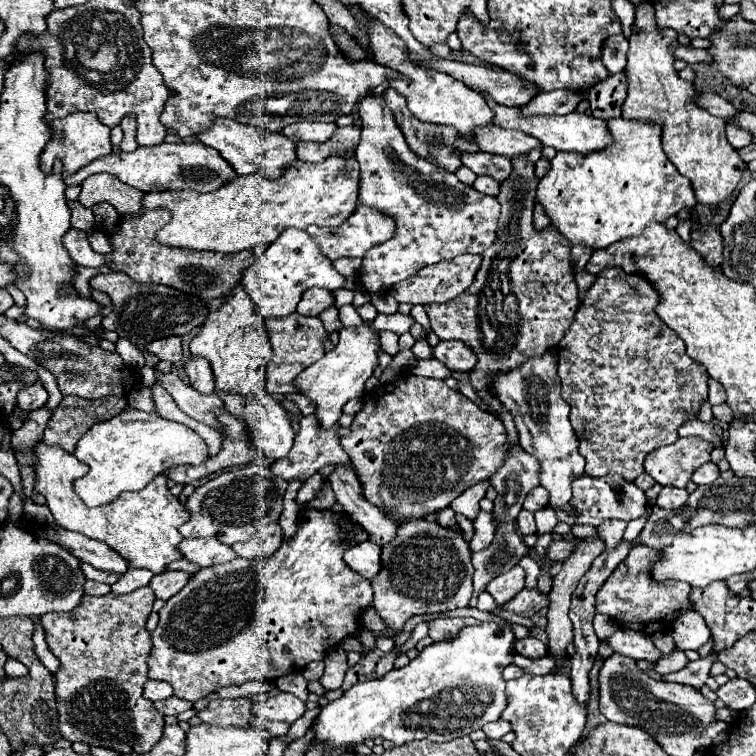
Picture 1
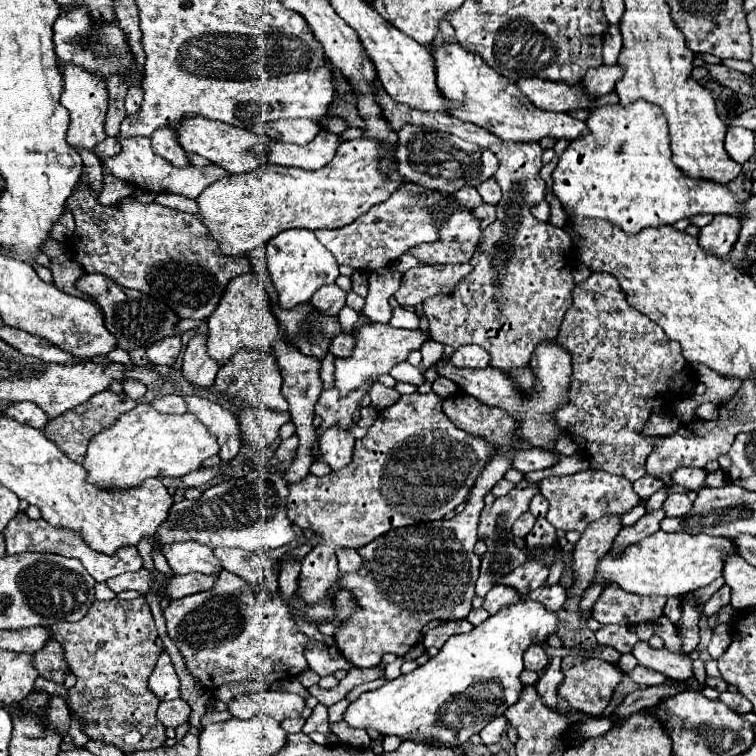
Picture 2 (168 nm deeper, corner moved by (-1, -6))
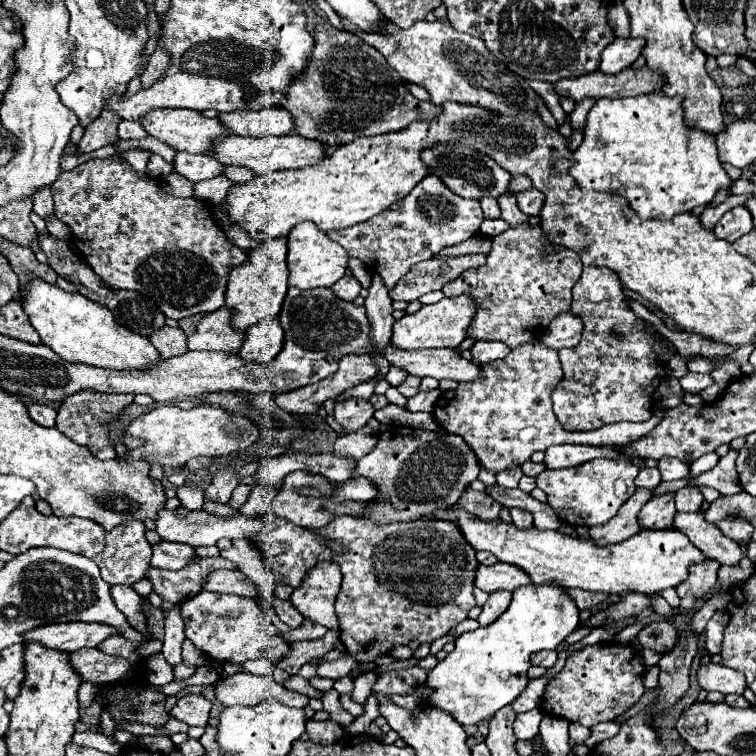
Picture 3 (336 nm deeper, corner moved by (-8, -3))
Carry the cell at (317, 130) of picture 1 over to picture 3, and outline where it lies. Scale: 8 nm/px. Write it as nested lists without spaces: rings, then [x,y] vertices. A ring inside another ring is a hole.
[[[270,107],[260,111],[230,111],[218,113],[218,121],[232,135],[266,137],[266,135],[286,135],[292,133],[294,123],[288,111],[282,107]]]

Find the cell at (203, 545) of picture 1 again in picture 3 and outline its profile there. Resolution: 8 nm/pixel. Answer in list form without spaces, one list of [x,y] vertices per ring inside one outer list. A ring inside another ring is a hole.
[[[160,541],[152,545],[152,561],[150,567],[156,569],[182,569],[194,557],[196,551],[184,543],[170,543],[170,541]]]

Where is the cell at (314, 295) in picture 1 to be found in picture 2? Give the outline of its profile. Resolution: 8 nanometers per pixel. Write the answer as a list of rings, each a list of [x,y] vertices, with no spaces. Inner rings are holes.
[[[329,284],[329,286],[321,286],[313,294],[309,304],[313,306],[313,310],[317,310],[321,314],[337,316],[339,310],[345,306],[345,298],[347,298],[347,294],[337,284]]]

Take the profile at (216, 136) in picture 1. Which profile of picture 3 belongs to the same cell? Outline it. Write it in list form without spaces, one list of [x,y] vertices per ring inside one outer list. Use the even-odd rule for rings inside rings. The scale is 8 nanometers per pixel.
[[[160,109],[160,111],[148,111],[140,119],[142,127],[146,129],[148,135],[156,137],[158,141],[170,145],[176,151],[188,151],[188,153],[208,153],[212,147],[212,141],[216,137],[230,135],[224,131],[218,119],[208,119],[202,113],[196,113],[192,109]]]

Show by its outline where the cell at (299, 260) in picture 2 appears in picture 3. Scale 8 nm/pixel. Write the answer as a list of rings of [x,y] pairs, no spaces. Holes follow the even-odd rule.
[[[304,221],[304,223],[298,223],[288,235],[288,267],[290,267],[288,283],[292,287],[298,287],[298,289],[332,287],[340,277],[344,277],[348,269],[348,253],[344,251],[342,245],[334,243],[312,221]]]

